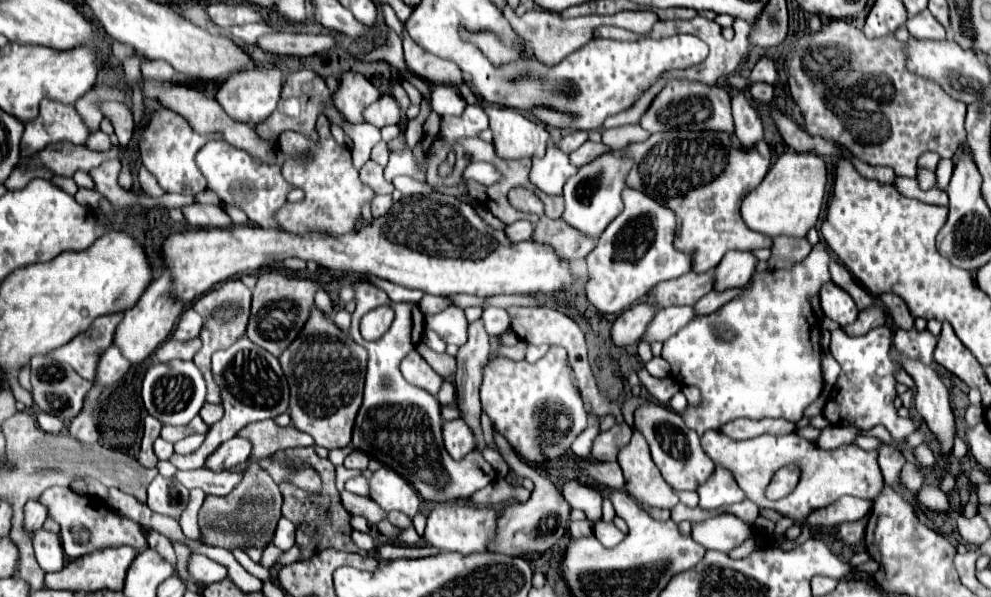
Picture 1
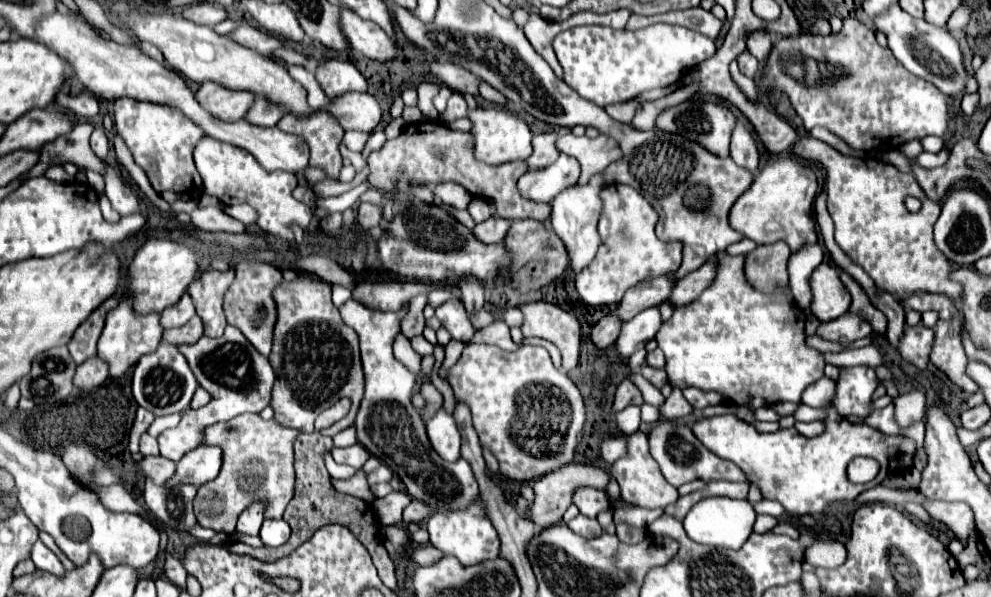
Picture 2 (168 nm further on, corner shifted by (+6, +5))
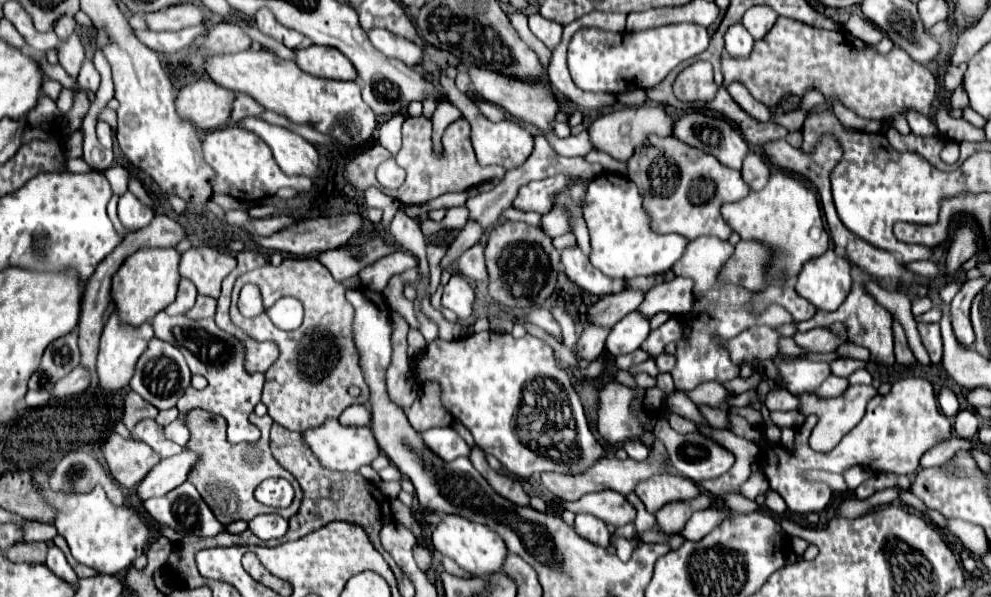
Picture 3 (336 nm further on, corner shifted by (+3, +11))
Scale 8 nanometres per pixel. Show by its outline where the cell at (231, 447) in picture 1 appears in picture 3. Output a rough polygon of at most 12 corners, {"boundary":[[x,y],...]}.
{"boundary":[[197,456],[161,460],[135,488],[145,502],[185,482]]}

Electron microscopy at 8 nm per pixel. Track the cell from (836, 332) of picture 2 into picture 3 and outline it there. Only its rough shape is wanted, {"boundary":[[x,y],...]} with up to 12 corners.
{"boundary":[[827,328],[799,332],[797,346],[813,352],[833,352],[843,344]]}

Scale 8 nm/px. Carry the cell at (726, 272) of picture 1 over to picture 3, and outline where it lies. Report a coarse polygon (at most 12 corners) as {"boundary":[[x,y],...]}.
{"boundary":[[687,278],[657,284],[637,312],[687,314],[695,302]]}

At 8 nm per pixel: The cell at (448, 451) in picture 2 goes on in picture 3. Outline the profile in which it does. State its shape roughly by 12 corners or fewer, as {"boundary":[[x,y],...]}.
{"boundary":[[453,428],[421,434],[441,460],[469,456],[471,446]]}

